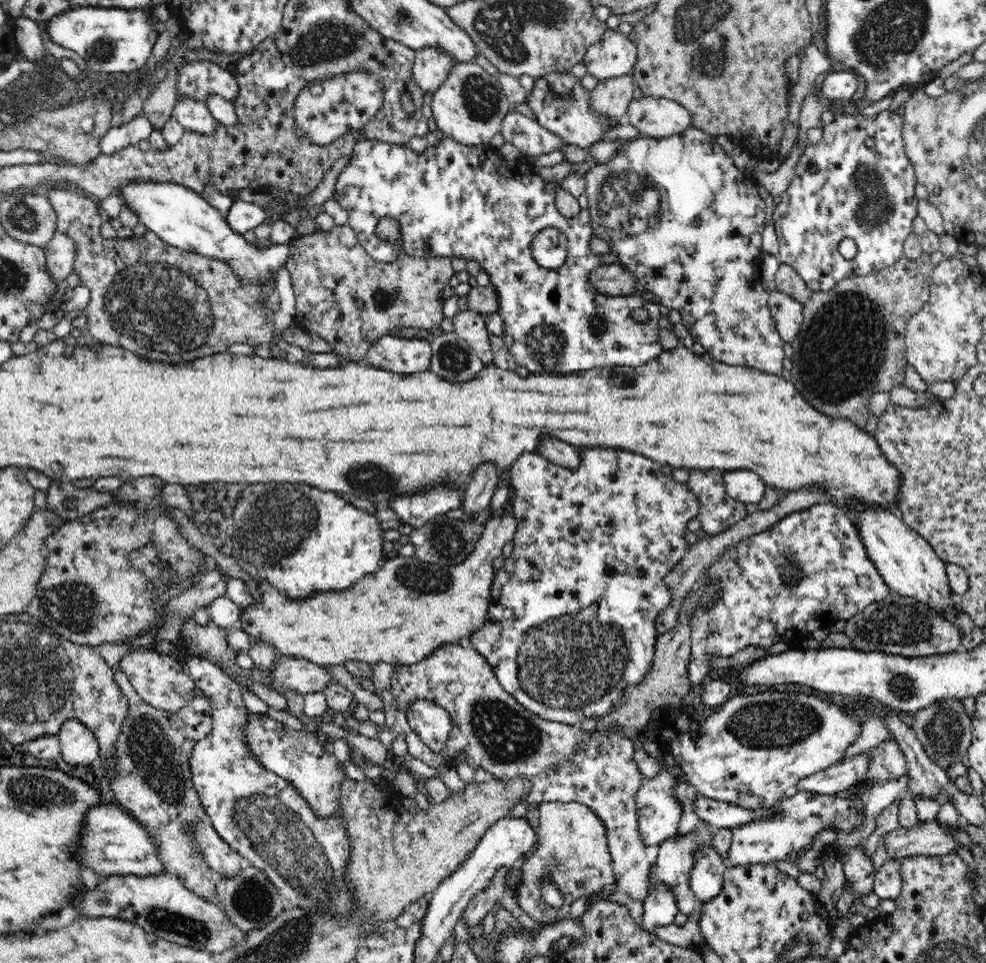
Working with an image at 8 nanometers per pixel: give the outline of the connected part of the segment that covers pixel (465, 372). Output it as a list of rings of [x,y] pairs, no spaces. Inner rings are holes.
[[[454,332],[440,334],[430,340],[430,370],[440,378],[452,378],[452,382],[468,382],[484,367],[484,362]]]

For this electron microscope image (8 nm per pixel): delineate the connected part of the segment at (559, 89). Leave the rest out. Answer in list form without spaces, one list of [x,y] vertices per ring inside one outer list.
[[[550,73],[537,77],[534,88],[527,92],[524,107],[540,126],[553,132],[566,144],[589,147],[596,142],[602,142],[604,134],[612,128],[618,128],[618,121],[612,121],[598,115],[590,105],[590,91],[580,85],[580,79],[572,77],[572,73]]]

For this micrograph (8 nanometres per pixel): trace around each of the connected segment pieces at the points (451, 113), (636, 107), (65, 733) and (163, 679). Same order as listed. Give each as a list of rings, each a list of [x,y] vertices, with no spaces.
[[[470,62],[456,63],[445,81],[433,92],[431,112],[444,136],[463,145],[488,145],[501,132],[504,117],[512,112],[497,75]]]
[[[632,98],[626,114],[632,126],[651,138],[668,138],[693,127],[690,112],[667,98]]]
[[[68,719],[57,734],[62,759],[69,766],[89,766],[100,755],[99,743],[92,729],[78,719]]]
[[[155,649],[130,650],[128,654],[122,656],[118,669],[126,674],[140,698],[154,708],[176,712],[194,700],[196,683],[170,654],[160,653]]]

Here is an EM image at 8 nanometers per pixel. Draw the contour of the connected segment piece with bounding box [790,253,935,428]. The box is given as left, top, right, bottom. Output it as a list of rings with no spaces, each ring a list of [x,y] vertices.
[[[923,253],[919,259],[912,261],[905,255],[898,260],[892,267],[879,271],[876,275],[852,276],[844,278],[839,284],[830,291],[814,291],[808,302],[803,305],[803,324],[796,339],[791,342],[793,346],[793,355],[791,356],[791,381],[798,389],[798,393],[812,406],[822,414],[833,416],[834,418],[849,418],[856,426],[864,427],[866,423],[870,398],[879,391],[890,391],[894,386],[904,385],[904,372],[906,372],[907,352],[905,333],[909,318],[929,300],[929,287],[932,277],[933,266],[928,253]]]

